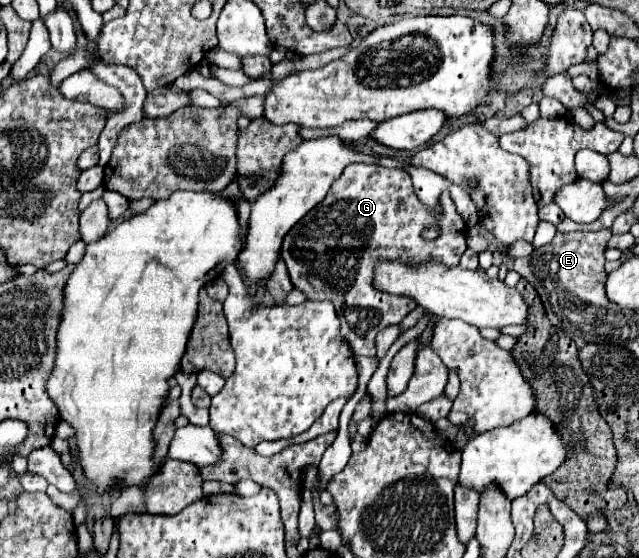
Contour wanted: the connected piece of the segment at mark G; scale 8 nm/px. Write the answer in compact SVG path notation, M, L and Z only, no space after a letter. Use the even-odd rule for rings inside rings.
M356 163L348 165L330 187L326 199L286 233L280 257L284 255L294 289L300 289L306 299L322 297L332 301L340 319L342 337L349 341L355 356L376 356L376 333L386 325L398 325L416 307L408 297L374 289L370 281L376 261L400 259L420 263L440 259L448 267L460 263L466 251L466 225L456 213L448 191L440 195L440 207L442 217L422 207L408 171ZM434 223L442 229L442 235L436 241L424 241L422 231ZM366 329L371 330L362 335ZM355 341L359 343L357 350Z

